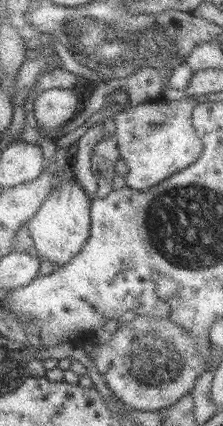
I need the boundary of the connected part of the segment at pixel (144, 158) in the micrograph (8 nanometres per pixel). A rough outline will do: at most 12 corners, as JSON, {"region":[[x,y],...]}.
{"region":[[197,100],[115,113],[127,187],[144,191],[191,166],[204,144]]}

